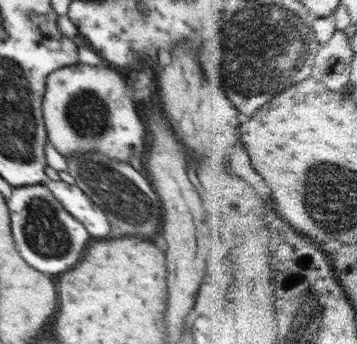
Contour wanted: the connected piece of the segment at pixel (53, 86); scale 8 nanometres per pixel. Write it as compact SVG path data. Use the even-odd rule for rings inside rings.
M80 62L59 68L47 76L42 97L42 112L50 144L62 157L78 152L102 153L114 161L145 160L148 146L147 126L138 110L139 104L126 96L126 82L112 66L90 66Z

